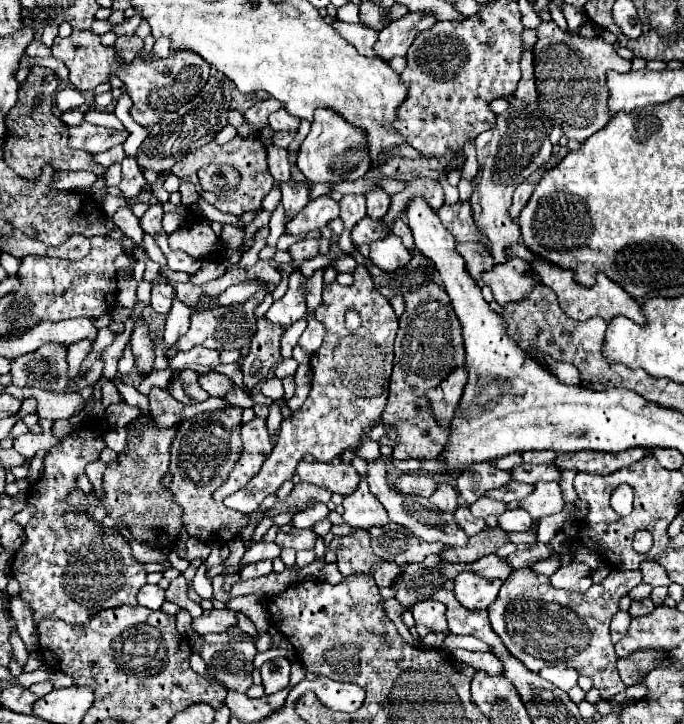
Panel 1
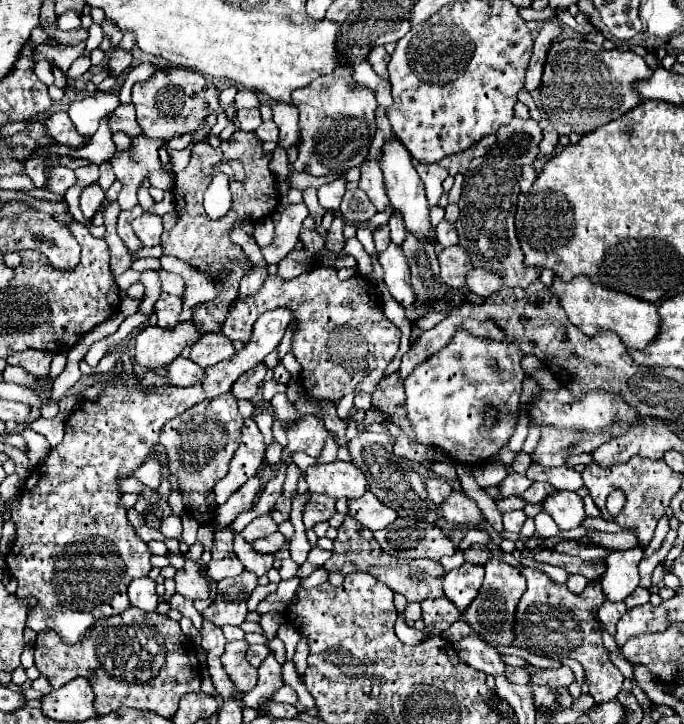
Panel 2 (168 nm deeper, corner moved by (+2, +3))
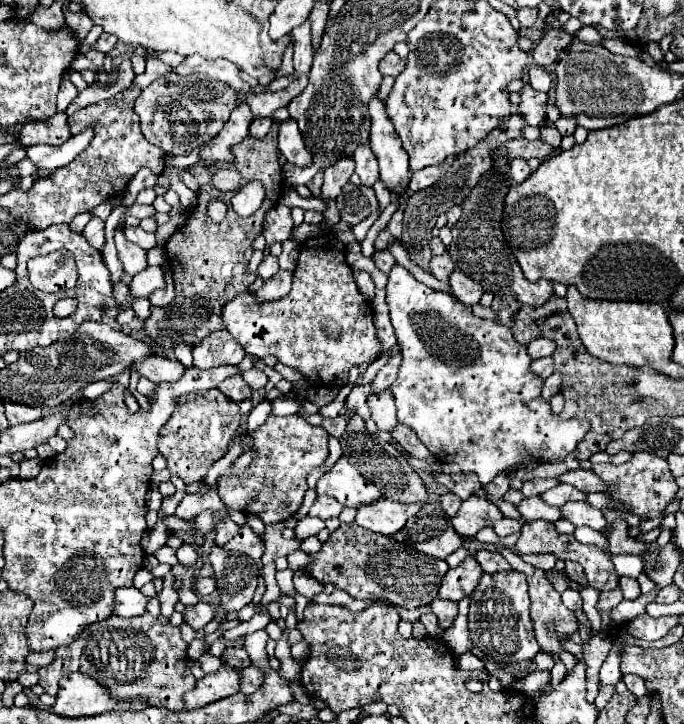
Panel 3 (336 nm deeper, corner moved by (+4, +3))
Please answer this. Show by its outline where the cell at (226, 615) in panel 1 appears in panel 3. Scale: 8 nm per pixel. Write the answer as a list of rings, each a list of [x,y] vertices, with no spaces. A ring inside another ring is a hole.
[[[215,544],[211,548],[209,560],[217,578],[219,592],[219,612],[225,616],[227,612],[239,612],[245,604],[253,600],[257,588],[259,566],[249,556],[241,552],[223,550],[223,546]]]

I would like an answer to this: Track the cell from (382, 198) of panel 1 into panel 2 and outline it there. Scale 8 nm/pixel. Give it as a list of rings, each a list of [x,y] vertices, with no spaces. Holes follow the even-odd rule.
[[[365,160],[361,166],[361,180],[359,180],[359,188],[369,196],[369,200],[377,206],[377,210],[385,210],[385,206],[389,206],[389,198],[385,194],[385,186],[381,180],[381,168],[379,168],[379,160]]]

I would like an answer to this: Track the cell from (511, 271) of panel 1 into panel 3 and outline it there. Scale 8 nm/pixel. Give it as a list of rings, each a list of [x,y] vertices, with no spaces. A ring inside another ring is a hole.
[[[455,270],[451,274],[449,286],[451,286],[451,294],[459,302],[463,302],[465,306],[471,306],[471,304],[479,302],[479,298],[483,296],[483,286],[477,284],[475,280],[471,280],[469,276],[465,276],[461,270]]]

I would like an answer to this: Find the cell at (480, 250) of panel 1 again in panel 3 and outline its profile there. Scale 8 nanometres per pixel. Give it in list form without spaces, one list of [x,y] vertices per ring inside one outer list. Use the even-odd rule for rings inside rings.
[[[447,252],[441,254],[441,256],[433,256],[433,258],[431,258],[431,274],[433,274],[437,280],[447,282],[453,270],[455,270],[455,262],[451,260],[451,256],[449,256]]]

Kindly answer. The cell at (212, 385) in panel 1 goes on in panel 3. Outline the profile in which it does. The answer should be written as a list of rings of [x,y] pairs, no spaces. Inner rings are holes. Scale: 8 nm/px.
[[[149,356],[147,360],[133,364],[133,370],[139,370],[141,376],[149,378],[151,382],[175,382],[179,380],[187,366],[183,366],[179,360],[175,358],[163,358],[163,356]]]

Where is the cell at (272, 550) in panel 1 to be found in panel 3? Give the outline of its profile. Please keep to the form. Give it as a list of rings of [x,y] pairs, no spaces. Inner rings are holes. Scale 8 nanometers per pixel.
[[[215,576],[195,578],[195,580],[193,580],[193,590],[197,590],[197,594],[201,594],[201,596],[209,596],[215,588],[217,588],[217,580],[215,580]]]

